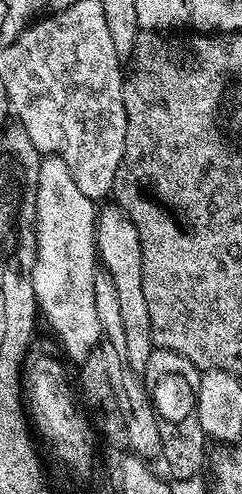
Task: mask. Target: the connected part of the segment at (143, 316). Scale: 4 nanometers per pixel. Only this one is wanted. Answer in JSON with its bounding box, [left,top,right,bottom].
[95,202,153,374]

